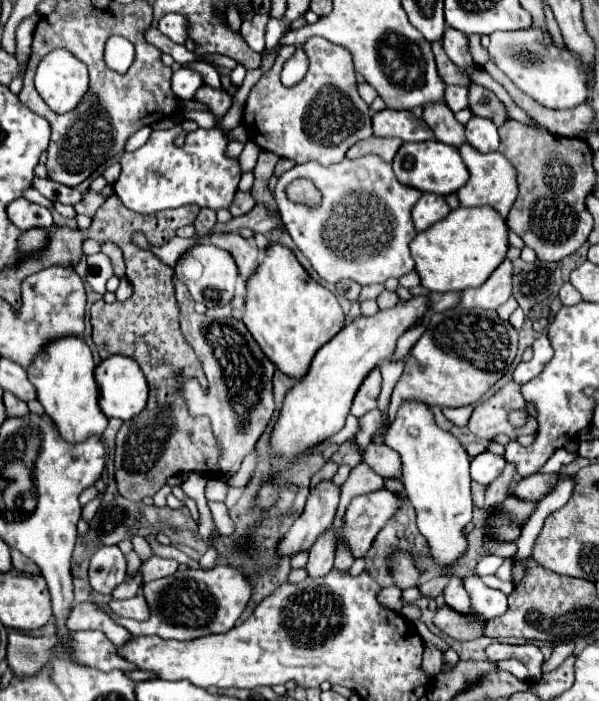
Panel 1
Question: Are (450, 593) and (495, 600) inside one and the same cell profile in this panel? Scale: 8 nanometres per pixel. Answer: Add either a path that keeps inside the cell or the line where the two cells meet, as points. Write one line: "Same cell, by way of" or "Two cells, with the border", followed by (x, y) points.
Two cells, with the border (464, 580), (465, 591), (467, 591), (468, 596), (470, 597), (471, 607), (476, 611), (476, 614)

